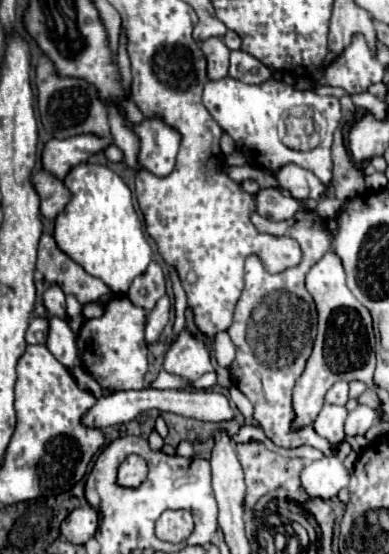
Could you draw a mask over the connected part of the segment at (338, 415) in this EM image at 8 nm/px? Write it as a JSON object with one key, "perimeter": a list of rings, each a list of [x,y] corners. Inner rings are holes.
{"perimeter":[[[323,405],[323,409],[317,415],[313,427],[321,437],[339,445],[345,439],[345,419],[347,419],[347,409],[345,407]]]}

